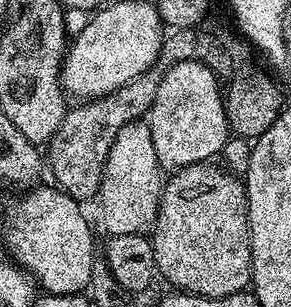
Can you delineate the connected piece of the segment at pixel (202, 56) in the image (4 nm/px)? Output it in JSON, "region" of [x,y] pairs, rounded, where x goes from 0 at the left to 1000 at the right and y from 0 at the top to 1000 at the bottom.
{"region":[[[704,88],[674,91],[605,91],[567,107],[557,147],[550,150],[550,179],[543,195],[495,241],[454,254],[426,280],[412,280],[392,300],[375,300],[364,313],[344,313],[313,322],[306,332],[282,332],[271,352],[244,349],[227,368],[227,394],[192,423],[192,436],[165,459],[151,482],[151,521],[186,557],[182,596],[213,622],[234,629],[251,651],[271,658],[316,655],[340,635],[347,619],[347,580],[357,567],[361,518],[371,515],[371,495],[385,489],[388,466],[399,463],[399,443],[433,401],[485,394],[512,368],[522,332],[536,319],[536,293],[550,280],[560,248],[581,235],[591,215],[605,215],[636,195],[670,195],[701,215],[715,215],[722,231],[753,254],[777,254],[794,244],[790,182],[777,173],[777,156],[722,104],[704,104]]]}

